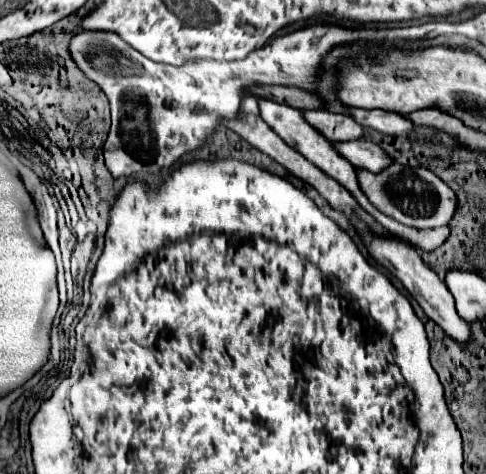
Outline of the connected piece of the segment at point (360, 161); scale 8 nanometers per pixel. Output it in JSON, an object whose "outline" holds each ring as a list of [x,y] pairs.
{"outline":[[[365,138],[351,140],[351,142],[335,142],[335,148],[355,168],[367,168],[369,172],[381,172],[381,168],[393,164],[393,158],[387,156],[387,152],[379,144]]]}

